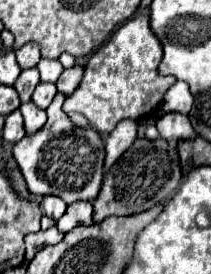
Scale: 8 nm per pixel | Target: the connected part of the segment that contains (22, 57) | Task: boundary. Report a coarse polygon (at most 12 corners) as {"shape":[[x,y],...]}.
{"shape":[[34,42],[16,50],[22,70],[34,68],[40,62],[40,46]]}

